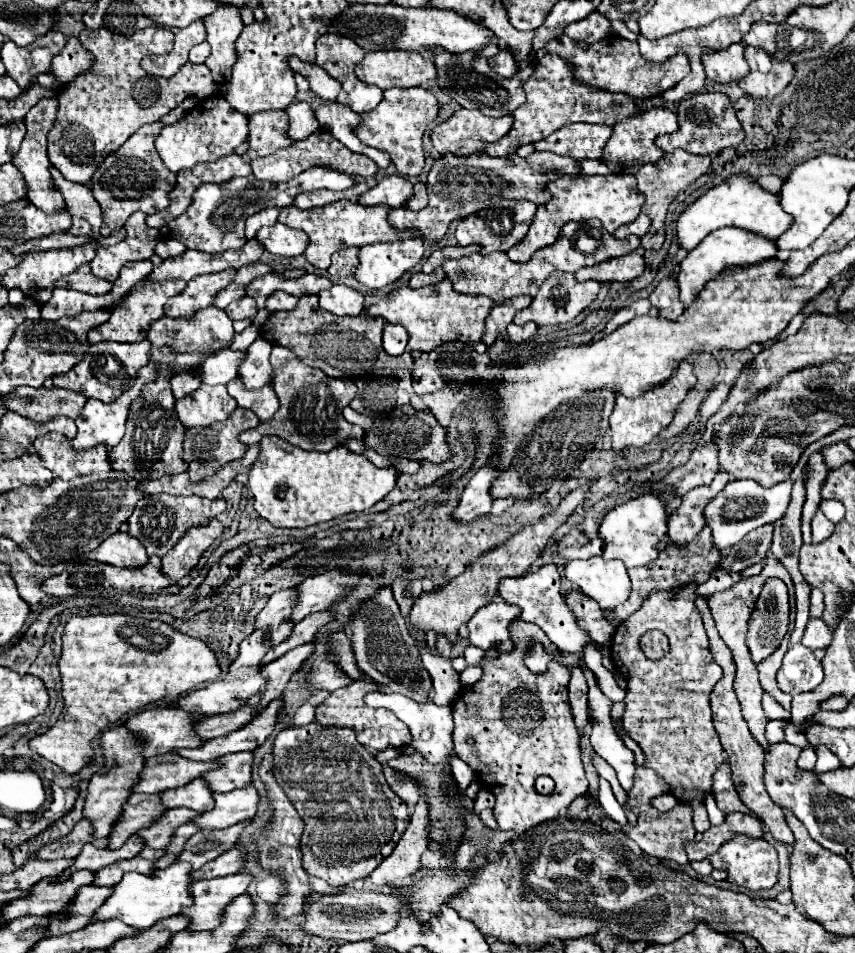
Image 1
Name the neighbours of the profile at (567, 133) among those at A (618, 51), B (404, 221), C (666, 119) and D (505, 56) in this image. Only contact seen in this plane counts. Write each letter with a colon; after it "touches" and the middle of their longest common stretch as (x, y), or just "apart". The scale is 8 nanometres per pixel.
A: apart
B: touches (558, 154)
C: touches (606, 143)
D: apart

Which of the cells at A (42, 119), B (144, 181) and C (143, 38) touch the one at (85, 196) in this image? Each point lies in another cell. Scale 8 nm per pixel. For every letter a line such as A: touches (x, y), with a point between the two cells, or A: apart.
A: touches (56, 187)
B: touches (98, 206)
C: touches (67, 179)

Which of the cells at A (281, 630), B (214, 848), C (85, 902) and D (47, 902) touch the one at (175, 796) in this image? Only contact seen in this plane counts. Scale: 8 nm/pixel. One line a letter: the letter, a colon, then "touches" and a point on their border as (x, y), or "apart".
A: apart
B: apart
C: apart
D: apart

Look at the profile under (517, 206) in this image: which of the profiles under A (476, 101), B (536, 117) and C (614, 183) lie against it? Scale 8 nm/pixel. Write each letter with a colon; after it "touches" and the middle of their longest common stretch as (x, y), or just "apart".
A: apart
B: apart
C: touches (526, 233)

